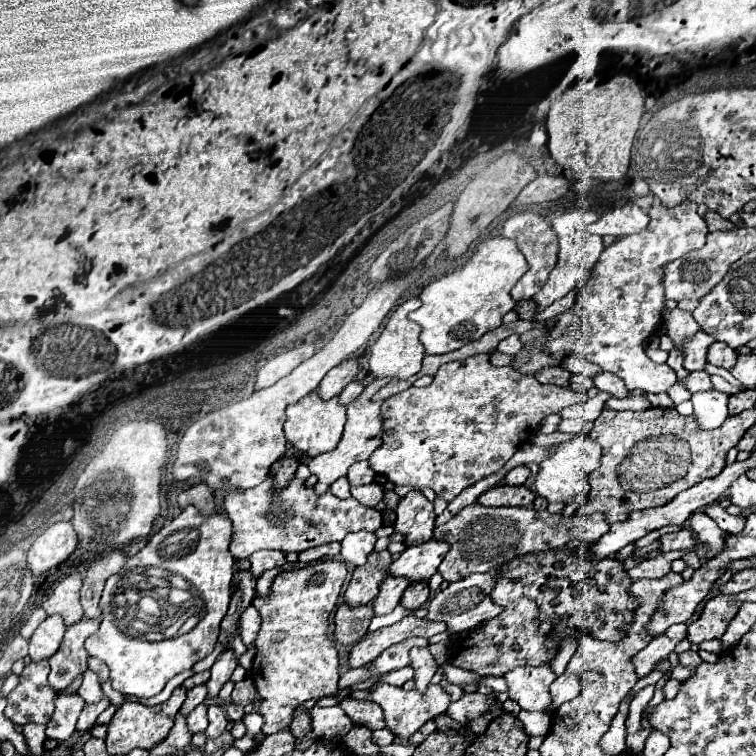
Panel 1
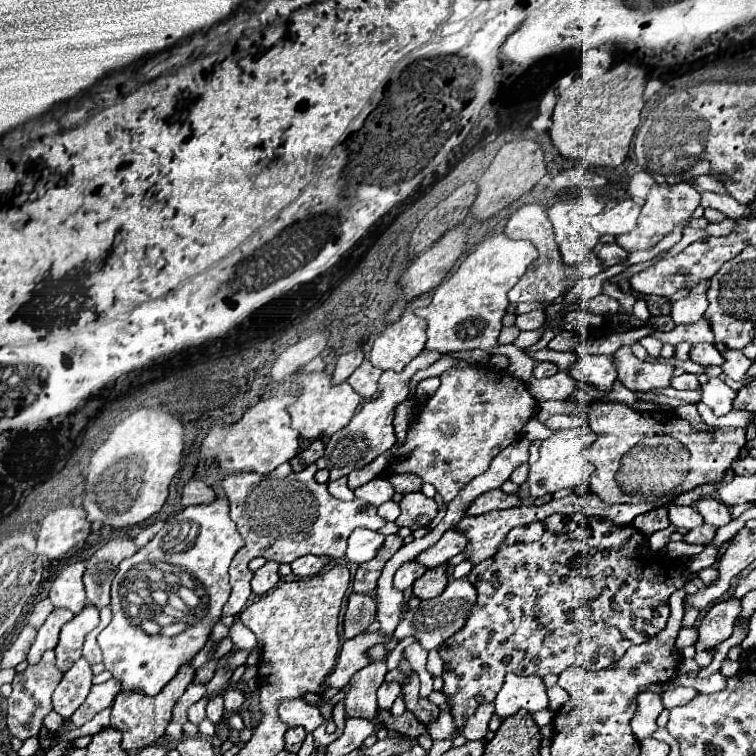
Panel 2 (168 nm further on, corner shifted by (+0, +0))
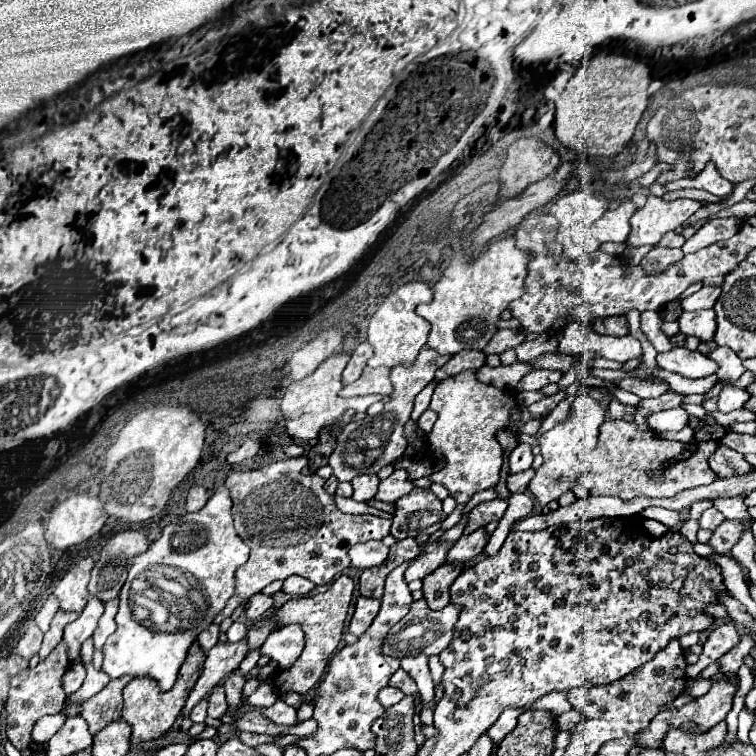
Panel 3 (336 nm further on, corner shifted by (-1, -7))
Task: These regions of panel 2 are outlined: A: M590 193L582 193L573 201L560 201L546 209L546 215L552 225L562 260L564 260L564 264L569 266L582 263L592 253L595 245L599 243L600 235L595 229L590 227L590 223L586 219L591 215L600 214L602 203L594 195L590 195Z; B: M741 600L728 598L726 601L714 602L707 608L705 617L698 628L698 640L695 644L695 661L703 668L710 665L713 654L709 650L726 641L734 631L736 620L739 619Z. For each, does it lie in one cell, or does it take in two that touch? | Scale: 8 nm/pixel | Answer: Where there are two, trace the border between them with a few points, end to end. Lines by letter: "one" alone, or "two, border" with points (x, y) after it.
A: one
B: one

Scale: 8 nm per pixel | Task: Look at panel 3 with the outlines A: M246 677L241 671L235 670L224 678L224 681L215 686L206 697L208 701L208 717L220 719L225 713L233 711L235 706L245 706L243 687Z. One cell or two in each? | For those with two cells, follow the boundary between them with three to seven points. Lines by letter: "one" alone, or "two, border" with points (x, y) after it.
A: two, border (222, 683), (225, 697), (229, 710)

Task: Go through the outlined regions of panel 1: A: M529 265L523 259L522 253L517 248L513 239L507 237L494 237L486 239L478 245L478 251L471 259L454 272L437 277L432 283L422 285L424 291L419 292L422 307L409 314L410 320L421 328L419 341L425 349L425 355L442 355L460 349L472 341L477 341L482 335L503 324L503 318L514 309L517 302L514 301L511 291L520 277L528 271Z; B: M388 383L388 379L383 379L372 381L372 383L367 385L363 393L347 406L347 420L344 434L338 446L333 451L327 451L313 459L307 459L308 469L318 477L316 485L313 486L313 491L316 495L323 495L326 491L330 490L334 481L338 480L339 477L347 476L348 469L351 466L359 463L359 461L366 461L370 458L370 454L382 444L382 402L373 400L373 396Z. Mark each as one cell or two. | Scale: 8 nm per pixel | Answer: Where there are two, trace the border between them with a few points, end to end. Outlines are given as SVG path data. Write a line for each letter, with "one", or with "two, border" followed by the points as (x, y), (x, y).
A: one
B: one

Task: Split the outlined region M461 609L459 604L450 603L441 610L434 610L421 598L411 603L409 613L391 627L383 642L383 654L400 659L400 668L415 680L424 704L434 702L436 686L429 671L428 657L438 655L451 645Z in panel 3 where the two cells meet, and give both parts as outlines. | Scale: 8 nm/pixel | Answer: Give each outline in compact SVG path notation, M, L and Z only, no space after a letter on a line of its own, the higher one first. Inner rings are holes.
M423 598L412 602L409 613L389 630L383 642L383 654L398 659L419 652L427 657L438 655L451 645L455 623L459 620L461 609L459 604L450 603L441 610L434 610Z
M419 652L400 658L400 668L405 670L419 687L419 693L424 704L434 702L435 686L429 667L428 657Z

